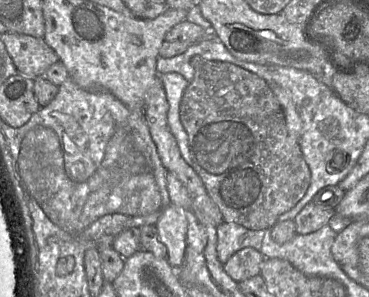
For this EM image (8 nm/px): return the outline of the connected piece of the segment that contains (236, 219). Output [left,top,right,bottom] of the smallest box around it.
[180,55,311,230]

